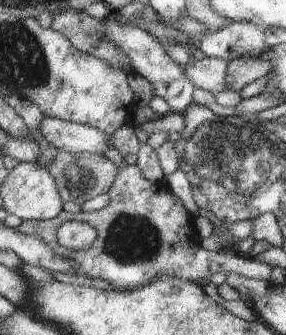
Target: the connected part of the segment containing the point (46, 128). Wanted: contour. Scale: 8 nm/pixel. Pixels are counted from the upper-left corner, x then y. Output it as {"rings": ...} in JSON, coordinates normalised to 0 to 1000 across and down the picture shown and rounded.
{"rings":[[[150,346],[133,388],[171,430],[220,454],[353,463],[378,442],[371,400],[301,370]]]}

